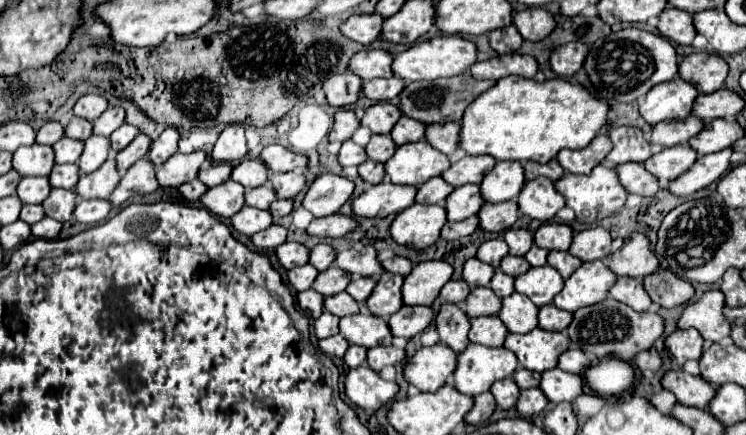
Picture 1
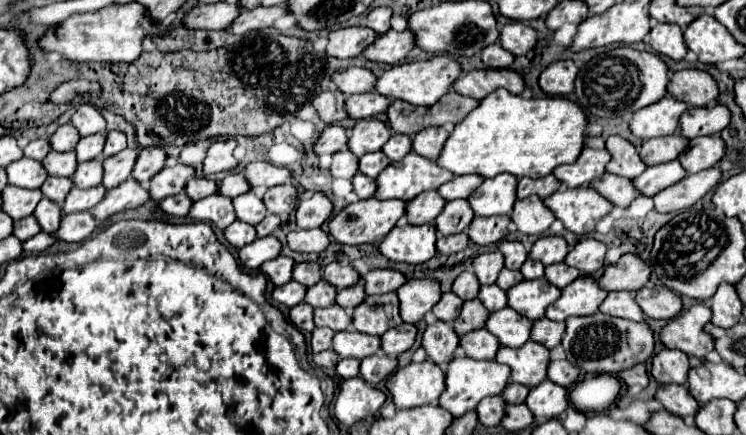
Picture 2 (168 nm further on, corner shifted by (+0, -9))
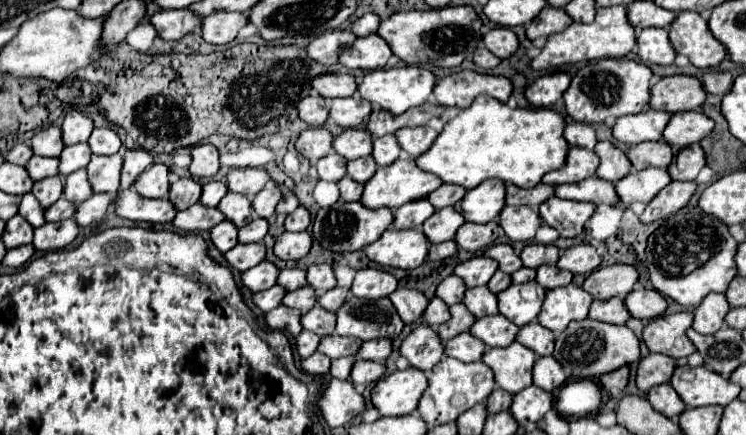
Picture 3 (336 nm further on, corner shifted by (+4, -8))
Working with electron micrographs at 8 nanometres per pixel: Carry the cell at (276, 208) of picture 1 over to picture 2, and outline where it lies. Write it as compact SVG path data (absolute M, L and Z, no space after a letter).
M268 214L268 216L256 226L256 234L258 234L258 238L270 236L278 226L280 226L280 218L278 218L276 214Z

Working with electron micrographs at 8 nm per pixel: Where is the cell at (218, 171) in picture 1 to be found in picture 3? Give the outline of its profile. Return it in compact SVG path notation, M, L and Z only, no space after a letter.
M178 179L170 185L170 201L174 203L174 207L178 211L192 207L194 203L200 201L200 193L202 193L202 185L194 179Z

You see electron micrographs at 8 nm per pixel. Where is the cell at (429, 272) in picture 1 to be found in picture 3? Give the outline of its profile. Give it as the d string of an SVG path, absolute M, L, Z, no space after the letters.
M398 287L392 295L390 295L390 301L394 303L400 319L404 323L414 323L422 317L424 309L428 307L428 297L418 291L418 289L404 289L404 287Z

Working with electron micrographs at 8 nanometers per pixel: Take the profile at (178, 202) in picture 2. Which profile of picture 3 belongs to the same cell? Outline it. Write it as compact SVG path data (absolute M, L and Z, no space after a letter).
M122 191L116 201L116 215L130 221L150 221L150 223L170 223L176 217L176 207L168 199L146 199L136 191Z

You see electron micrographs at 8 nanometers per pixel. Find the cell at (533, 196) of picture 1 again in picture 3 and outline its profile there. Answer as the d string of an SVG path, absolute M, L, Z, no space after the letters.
M506 205L500 211L498 223L512 241L532 241L538 227L542 225L542 219L528 205L520 205L520 207Z

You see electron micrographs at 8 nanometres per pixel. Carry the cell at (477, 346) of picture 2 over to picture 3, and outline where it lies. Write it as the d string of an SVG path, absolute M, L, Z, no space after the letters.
M468 331L456 335L454 339L450 339L450 341L446 343L446 355L454 357L454 359L460 359L460 361L464 361L464 363L480 361L482 355L484 355L484 351L486 351L484 341L472 337Z

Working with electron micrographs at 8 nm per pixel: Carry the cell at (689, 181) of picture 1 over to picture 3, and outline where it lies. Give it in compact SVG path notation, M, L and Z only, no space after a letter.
M672 181L664 191L660 191L644 209L640 215L642 223L652 223L656 219L664 219L686 207L690 197L694 195L698 183L696 181Z

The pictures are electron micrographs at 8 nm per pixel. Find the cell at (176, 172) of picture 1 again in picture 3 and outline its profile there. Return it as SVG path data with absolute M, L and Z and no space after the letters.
M154 163L148 167L138 181L134 183L136 191L142 197L150 199L168 199L168 189L170 189L170 165L164 163Z

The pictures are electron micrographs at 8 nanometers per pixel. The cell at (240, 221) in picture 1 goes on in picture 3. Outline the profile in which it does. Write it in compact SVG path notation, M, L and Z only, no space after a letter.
M222 221L220 225L216 225L212 231L210 231L210 237L212 237L212 243L222 251L230 251L234 245L238 245L238 227L232 225L230 221Z

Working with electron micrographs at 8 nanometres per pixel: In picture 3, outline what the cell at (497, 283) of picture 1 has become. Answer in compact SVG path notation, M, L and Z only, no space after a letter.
M486 285L484 287L468 289L466 297L464 297L464 305L476 317L496 315L498 313L498 299L496 299L496 295Z

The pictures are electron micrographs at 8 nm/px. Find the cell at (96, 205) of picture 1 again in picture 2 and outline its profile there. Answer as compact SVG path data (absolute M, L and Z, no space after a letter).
M74 212L62 216L60 228L52 236L64 242L82 242L94 232L94 228L96 228L96 220L92 218L90 212Z

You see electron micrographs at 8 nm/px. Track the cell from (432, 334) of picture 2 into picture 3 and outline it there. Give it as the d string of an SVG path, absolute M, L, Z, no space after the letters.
M418 325L400 347L400 353L420 371L430 371L444 355L444 343L430 325Z

